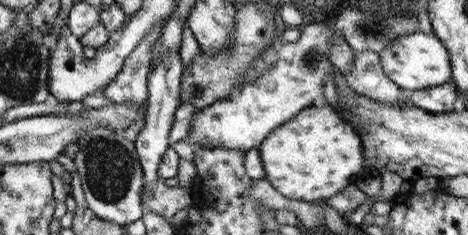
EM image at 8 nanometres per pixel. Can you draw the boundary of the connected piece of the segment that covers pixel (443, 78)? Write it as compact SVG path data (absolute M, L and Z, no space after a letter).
M417 31L409 35L401 35L384 47L378 56L384 74L397 87L408 93L428 87L437 87L452 79L447 50L439 39L431 34Z

